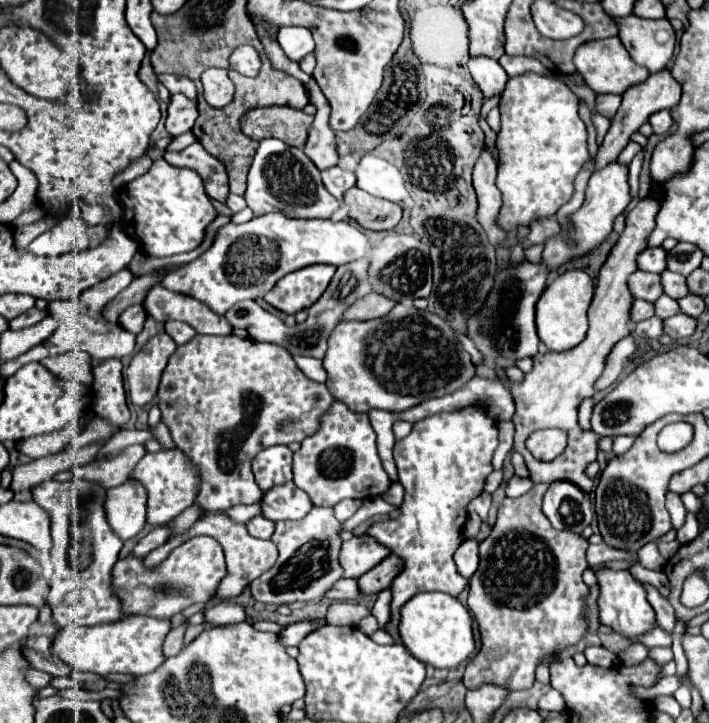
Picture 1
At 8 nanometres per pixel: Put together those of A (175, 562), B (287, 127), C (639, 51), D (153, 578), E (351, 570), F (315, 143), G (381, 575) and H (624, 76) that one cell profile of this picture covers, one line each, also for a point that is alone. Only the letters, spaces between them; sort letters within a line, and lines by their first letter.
A D
B
C
E
F
G
H

